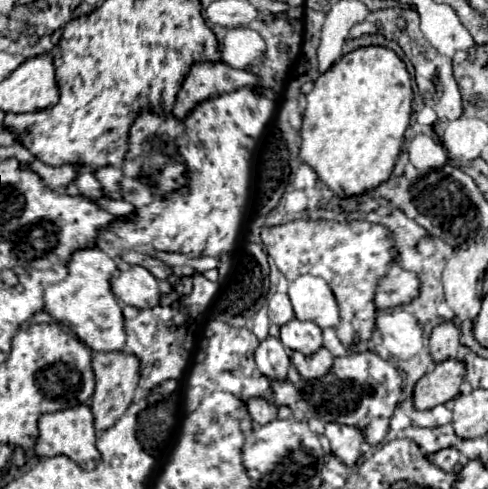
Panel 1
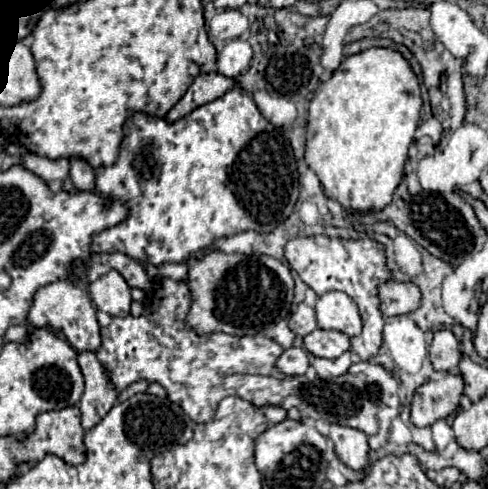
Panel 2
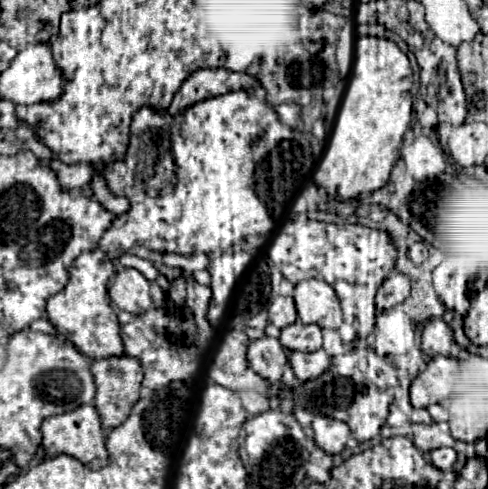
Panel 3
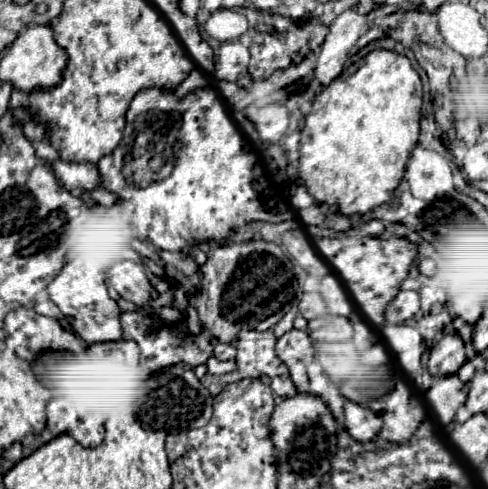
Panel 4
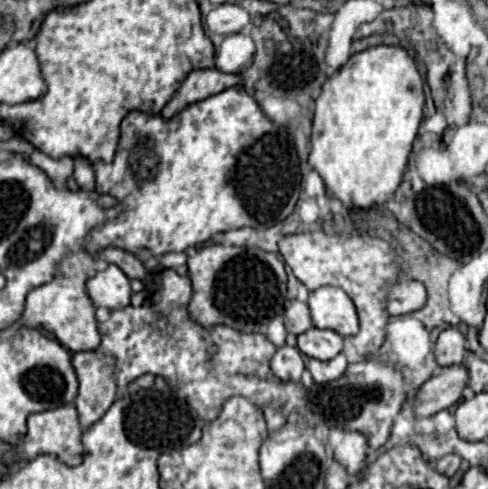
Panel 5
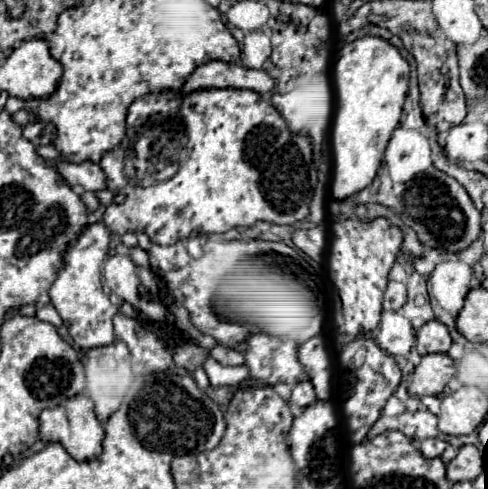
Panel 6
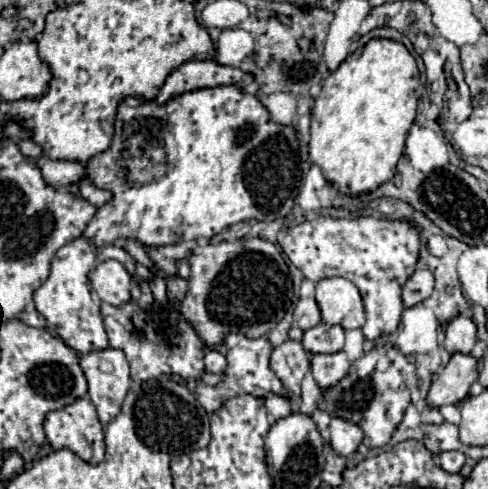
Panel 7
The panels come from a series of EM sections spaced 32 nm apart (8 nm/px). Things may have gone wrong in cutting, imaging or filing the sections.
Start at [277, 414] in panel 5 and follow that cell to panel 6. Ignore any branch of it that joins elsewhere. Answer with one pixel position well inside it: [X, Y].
[302, 394]

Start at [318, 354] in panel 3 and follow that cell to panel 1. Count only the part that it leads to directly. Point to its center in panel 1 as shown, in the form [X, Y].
[309, 367]

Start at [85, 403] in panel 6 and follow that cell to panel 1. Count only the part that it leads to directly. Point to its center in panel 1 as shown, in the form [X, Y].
[72, 434]

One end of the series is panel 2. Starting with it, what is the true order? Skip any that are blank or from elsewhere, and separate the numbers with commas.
2, 5, 1, 3, 7, 4, 6

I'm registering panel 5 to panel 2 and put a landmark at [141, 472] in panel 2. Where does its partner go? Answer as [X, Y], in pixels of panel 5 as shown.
[145, 472]

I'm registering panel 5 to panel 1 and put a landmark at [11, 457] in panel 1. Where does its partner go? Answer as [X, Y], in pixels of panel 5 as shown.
[1, 456]

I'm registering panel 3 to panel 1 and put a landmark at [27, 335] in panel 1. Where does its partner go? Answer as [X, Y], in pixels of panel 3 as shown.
[22, 344]

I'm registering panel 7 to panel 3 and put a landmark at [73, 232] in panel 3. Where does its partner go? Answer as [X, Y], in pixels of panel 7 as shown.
[56, 226]

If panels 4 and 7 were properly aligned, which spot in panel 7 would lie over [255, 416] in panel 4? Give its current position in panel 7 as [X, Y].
[253, 435]

